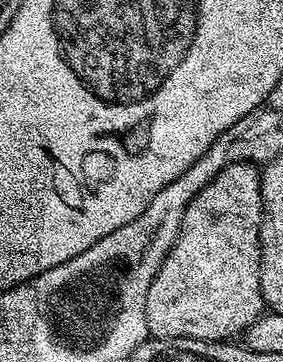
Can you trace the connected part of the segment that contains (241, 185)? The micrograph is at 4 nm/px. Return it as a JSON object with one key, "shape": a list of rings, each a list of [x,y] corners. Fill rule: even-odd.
{"shape":[[[254,164],[226,166],[186,206],[178,238],[146,298],[149,337],[224,342],[239,337],[265,311],[260,289],[261,175]]]}

